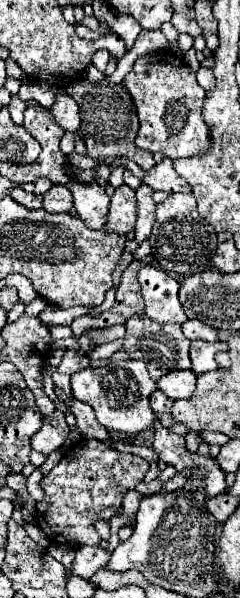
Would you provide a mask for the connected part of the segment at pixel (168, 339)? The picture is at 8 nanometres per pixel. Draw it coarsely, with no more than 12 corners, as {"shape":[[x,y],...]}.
{"shape":[[126,322],[130,358],[154,380],[190,368],[190,340],[180,324]]}

